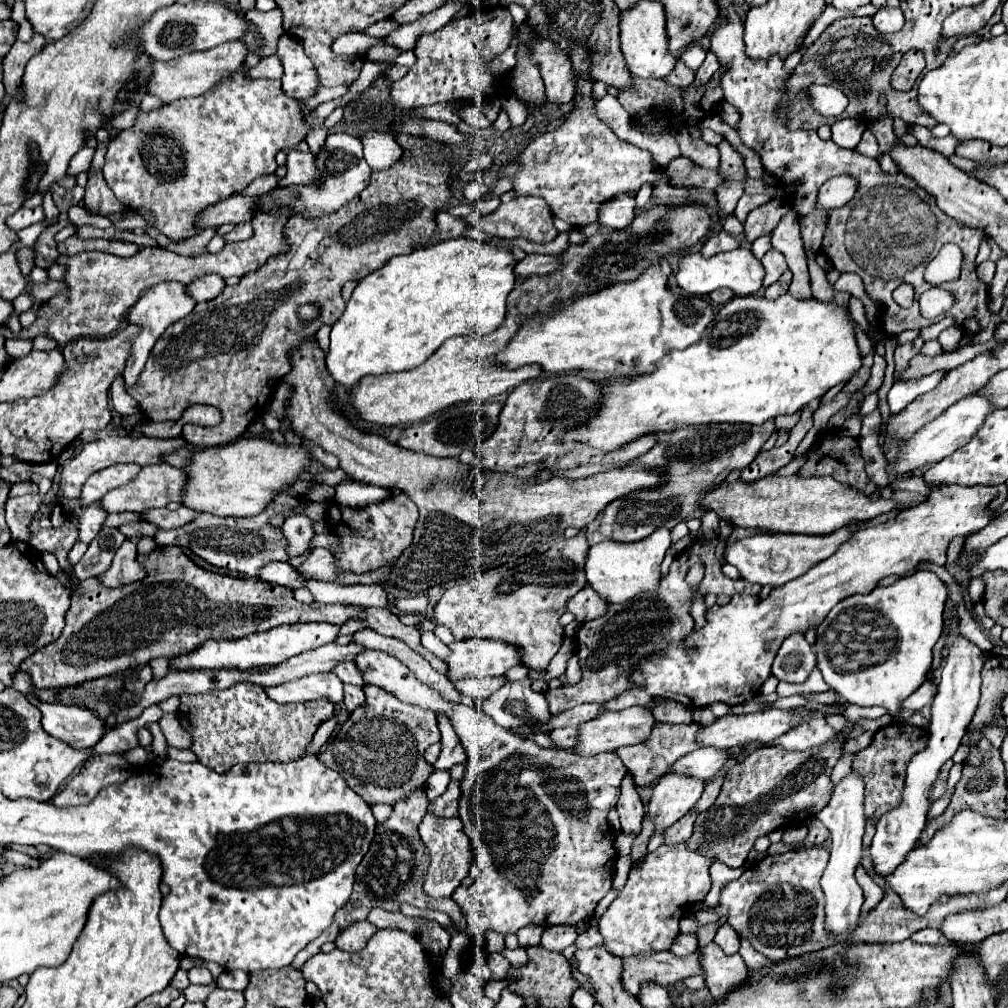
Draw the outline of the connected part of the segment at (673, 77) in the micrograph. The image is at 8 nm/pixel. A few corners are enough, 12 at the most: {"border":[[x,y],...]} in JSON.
{"border":[[678,62],[666,80],[672,86],[690,86],[696,76],[686,64]]}

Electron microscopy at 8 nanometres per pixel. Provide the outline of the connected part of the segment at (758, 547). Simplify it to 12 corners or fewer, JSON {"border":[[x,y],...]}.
{"border":[[774,534],[736,540],[726,564],[756,584],[798,578],[852,536]]}

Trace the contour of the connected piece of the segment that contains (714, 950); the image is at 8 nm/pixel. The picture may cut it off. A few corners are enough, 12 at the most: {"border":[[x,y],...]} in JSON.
{"border":[[714,942],[698,948],[706,988],[714,998],[748,976],[742,956]]}

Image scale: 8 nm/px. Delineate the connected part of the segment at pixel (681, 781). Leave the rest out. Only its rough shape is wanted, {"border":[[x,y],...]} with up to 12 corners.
{"border":[[660,778],[648,802],[666,832],[698,802],[704,780]]}

